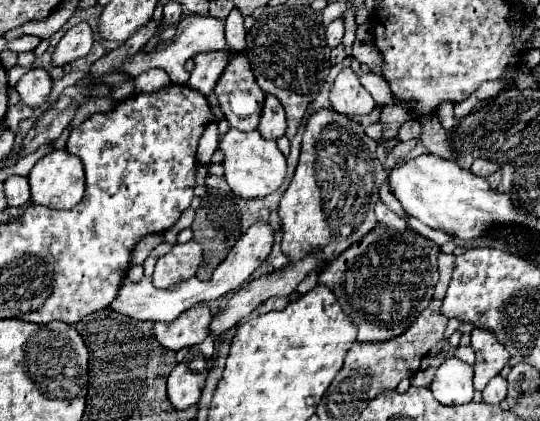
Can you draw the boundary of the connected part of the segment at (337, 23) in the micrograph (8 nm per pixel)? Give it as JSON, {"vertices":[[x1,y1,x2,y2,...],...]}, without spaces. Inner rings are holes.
{"vertices":[[338,18,326,28,326,44,330,48,336,48,342,42,342,36,344,36,344,22,342,18]]}

